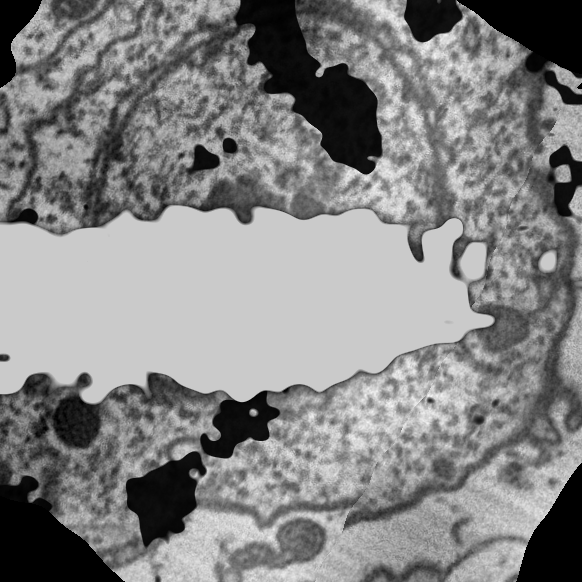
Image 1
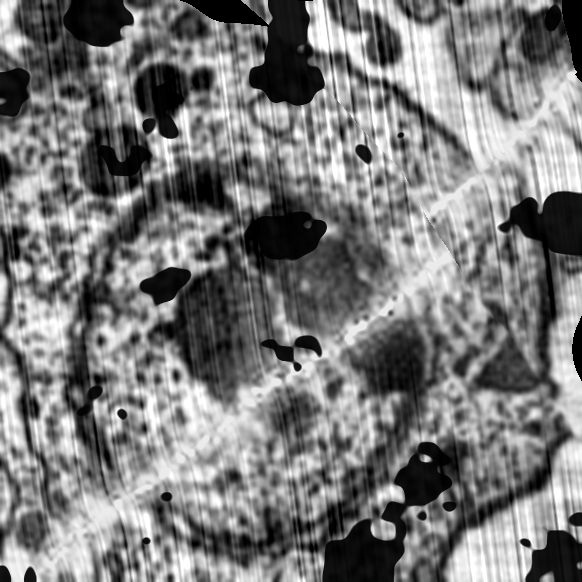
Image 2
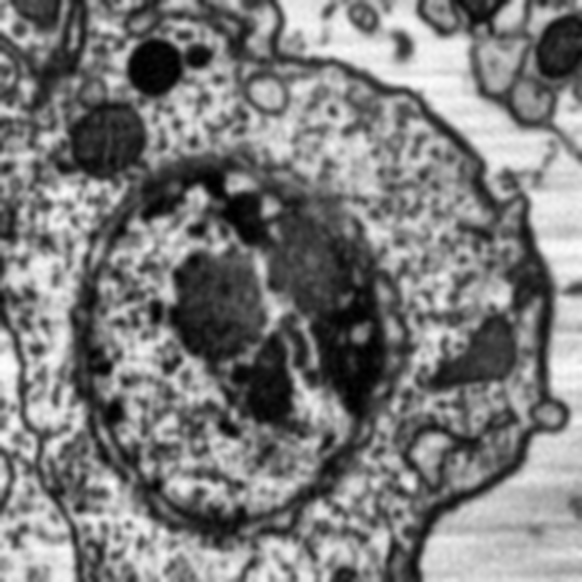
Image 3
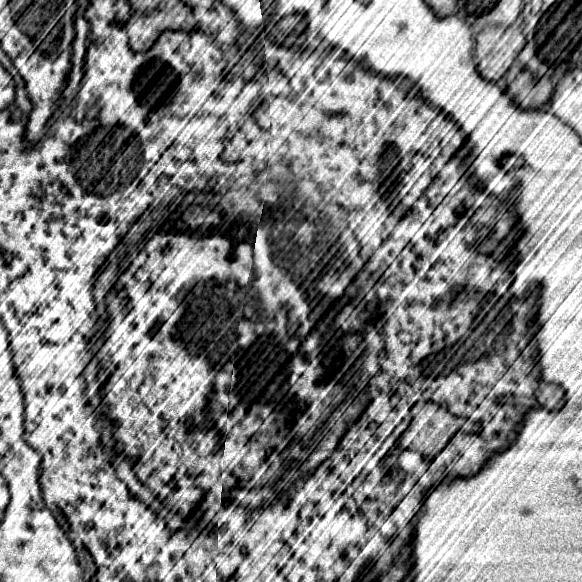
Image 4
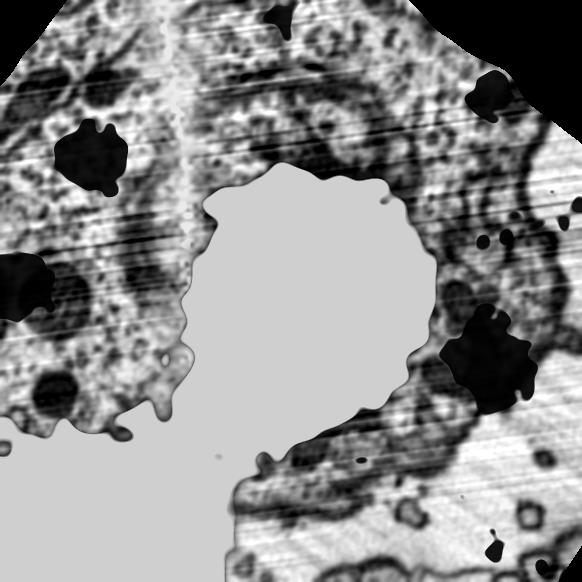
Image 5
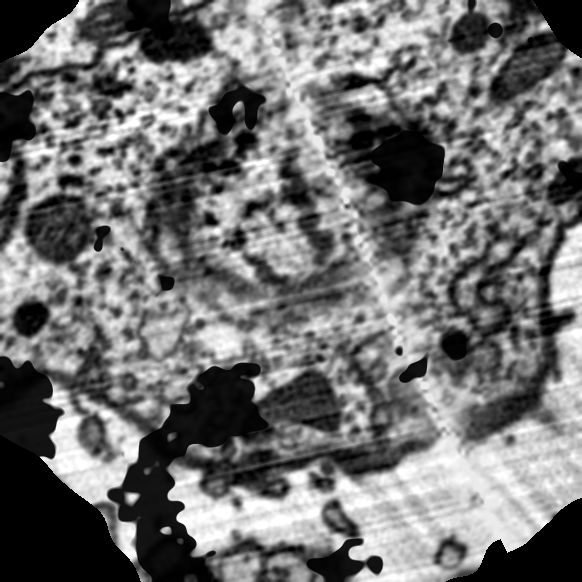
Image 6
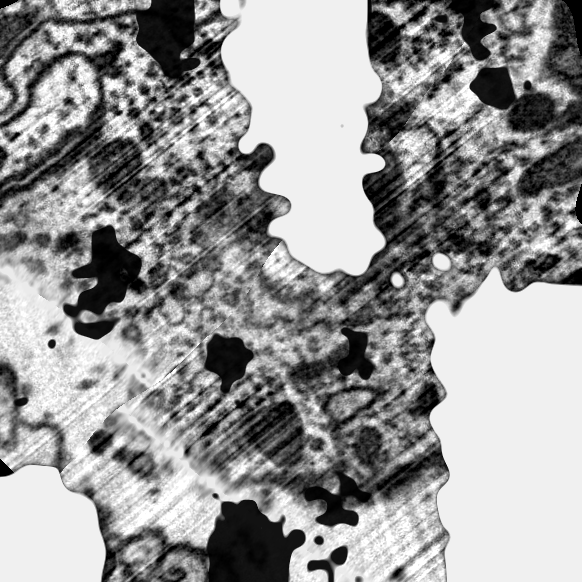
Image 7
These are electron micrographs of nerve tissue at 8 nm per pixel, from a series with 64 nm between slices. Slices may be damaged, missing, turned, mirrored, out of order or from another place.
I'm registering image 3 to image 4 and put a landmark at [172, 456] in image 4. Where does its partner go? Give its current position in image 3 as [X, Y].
[173, 438]

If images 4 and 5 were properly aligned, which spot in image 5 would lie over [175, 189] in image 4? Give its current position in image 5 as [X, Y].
[128, 316]

